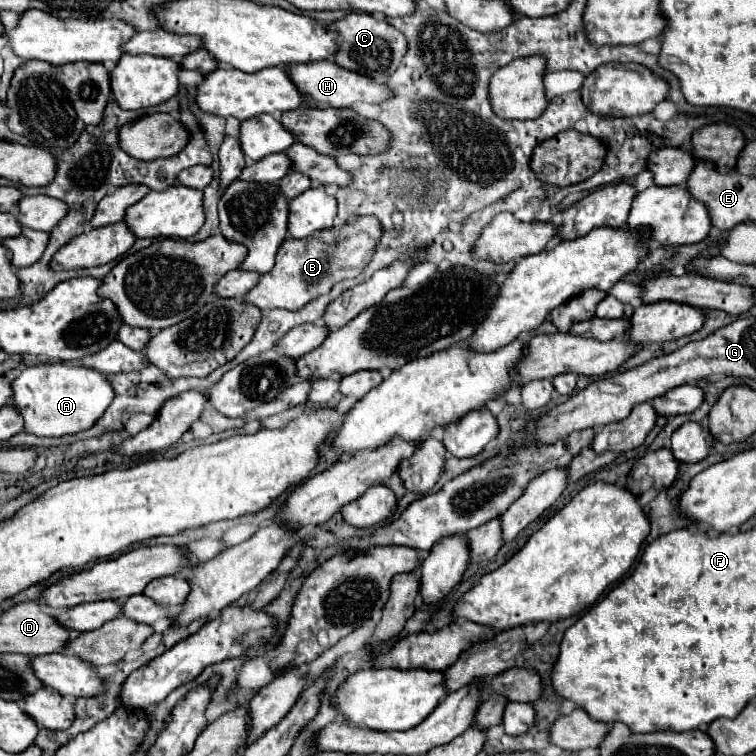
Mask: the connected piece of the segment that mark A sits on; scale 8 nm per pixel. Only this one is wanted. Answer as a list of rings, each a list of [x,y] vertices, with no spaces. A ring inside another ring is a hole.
[[[51,363],[25,367],[13,381],[13,405],[23,415],[23,431],[39,437],[63,437],[89,429],[111,405],[115,391],[105,375],[85,371],[79,363]]]

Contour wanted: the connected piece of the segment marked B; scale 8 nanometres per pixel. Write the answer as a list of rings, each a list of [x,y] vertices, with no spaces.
[[[369,215],[369,217],[357,217],[355,223],[345,225],[337,237],[333,237],[331,229],[317,231],[307,239],[287,237],[277,251],[275,267],[269,273],[261,275],[259,283],[241,301],[255,305],[261,311],[269,309],[295,311],[305,303],[309,303],[311,299],[329,293],[331,287],[341,279],[357,277],[363,271],[363,267],[371,261],[379,235],[381,235],[379,221],[375,221]]]

